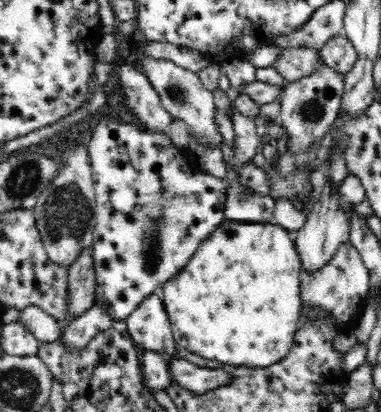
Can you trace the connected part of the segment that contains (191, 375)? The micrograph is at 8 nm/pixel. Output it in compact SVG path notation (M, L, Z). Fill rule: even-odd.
M173 358L169 361L172 380L176 380L183 388L192 390L195 394L203 394L220 386L225 386L233 380L232 365L223 368L204 368L186 359Z

